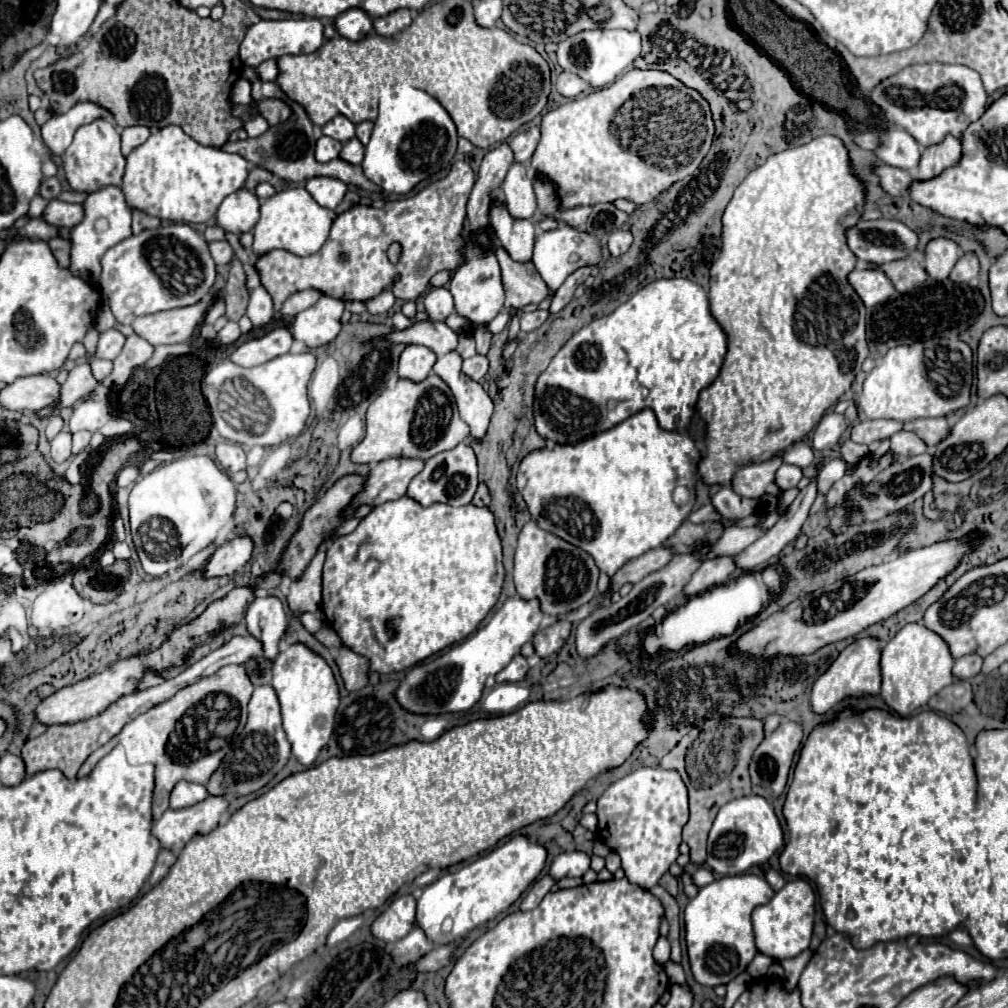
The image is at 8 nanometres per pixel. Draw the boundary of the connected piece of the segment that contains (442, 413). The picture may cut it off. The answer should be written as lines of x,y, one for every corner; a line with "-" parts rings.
433,372
429,374
429,378
425,378
425,382
409,382
407,378
399,378
393,388
383,390
371,402
371,406
367,410
367,434
353,448
351,460
357,464
377,464
377,462
391,458
391,456
429,460
431,456
435,456
443,450
455,448
467,436
469,436
469,426
465,426
465,422
461,422
461,416
457,414
457,404
453,402
453,394
451,394
447,382
437,378
437,374
433,374

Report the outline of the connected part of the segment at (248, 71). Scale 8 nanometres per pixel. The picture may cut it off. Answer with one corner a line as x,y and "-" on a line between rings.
245,66
243,70
243,76
251,82
251,86
255,88
255,100
265,100
265,98
279,98
283,100
289,108
291,108
291,116
289,120
285,122
279,122
277,126
269,126
269,130
257,138
247,138
247,140
241,140
241,142
227,142
223,146
225,152
235,152
235,154
241,154
247,162
259,166
259,168
265,168
269,170
271,174
287,180
287,182
301,182
301,180
309,180
309,178
315,178
315,176
333,176
333,178
339,178
343,180
345,184
355,184
359,188
365,188
365,190
379,190
373,182
369,182
361,170
361,166
353,166
345,160
331,160
327,164
319,164
315,158
313,158
313,146
315,146
315,138
313,138
313,124
307,116
307,112
293,100
289,100
275,82
261,82
261,78
257,78
257,70
251,68
251,66

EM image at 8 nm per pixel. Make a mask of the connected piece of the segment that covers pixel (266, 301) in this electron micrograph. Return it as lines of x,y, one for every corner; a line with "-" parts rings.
255,288
249,296
247,316
251,318
253,326
265,326
273,318
273,302
271,296
265,292
265,288

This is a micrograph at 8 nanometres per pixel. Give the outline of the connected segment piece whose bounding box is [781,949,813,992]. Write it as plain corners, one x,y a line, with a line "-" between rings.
806,950
799,954
799,956
793,959
787,959
781,961
781,965
785,971
785,984
784,987
788,992
791,992
795,989
798,984
798,980
806,965
809,963
813,956
811,950

